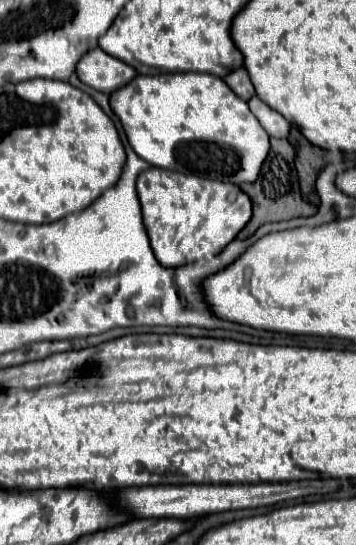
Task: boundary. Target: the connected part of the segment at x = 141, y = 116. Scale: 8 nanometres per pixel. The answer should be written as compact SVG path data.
M167 73L155 77L137 75L131 83L115 91L109 101L113 113L123 119L123 129L133 151L159 169L191 173L233 185L253 183L271 149L269 135L263 127L259 127L259 123L255 123L255 115L251 115L247 101L239 99L223 79L209 73Z

